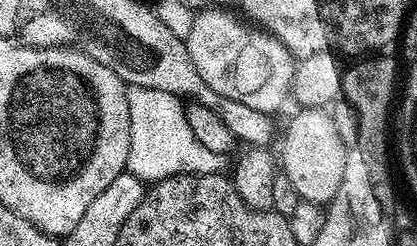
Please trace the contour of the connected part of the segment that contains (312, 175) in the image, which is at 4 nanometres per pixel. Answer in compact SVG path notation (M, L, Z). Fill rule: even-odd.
M326 109L298 111L291 118L287 131L282 131L283 160L281 156L281 174L293 184L297 196L304 202L315 202L326 207L328 202L337 196L337 188L341 188L341 180L345 176L345 160L349 149L341 142L333 126L333 120Z

